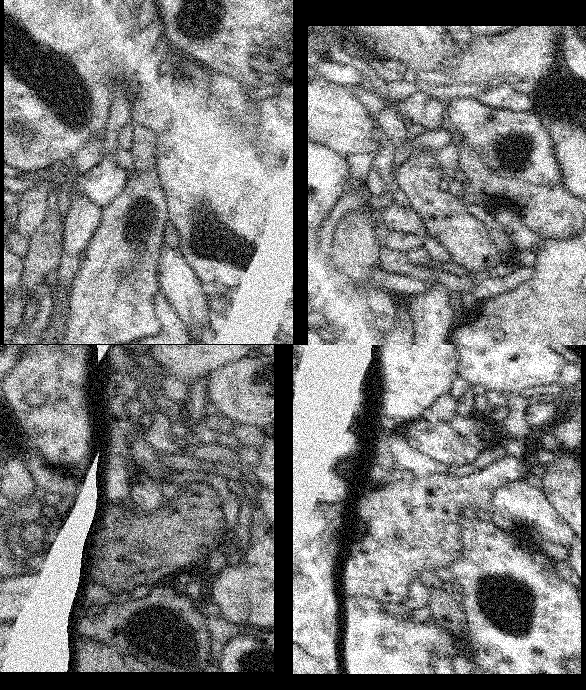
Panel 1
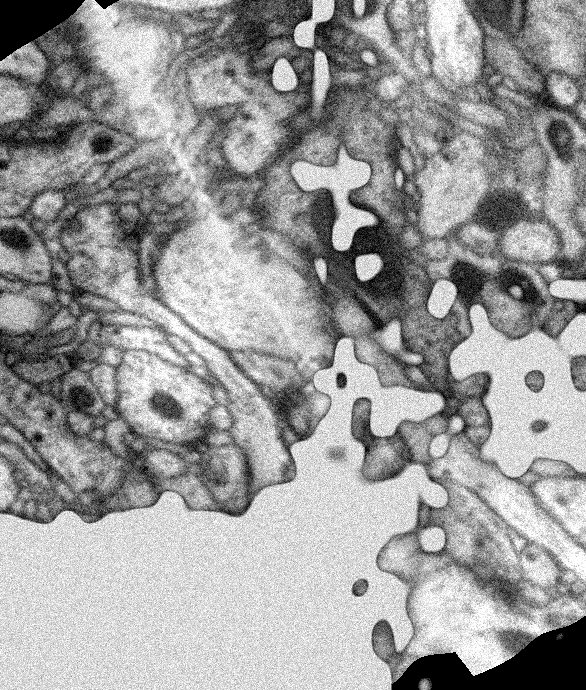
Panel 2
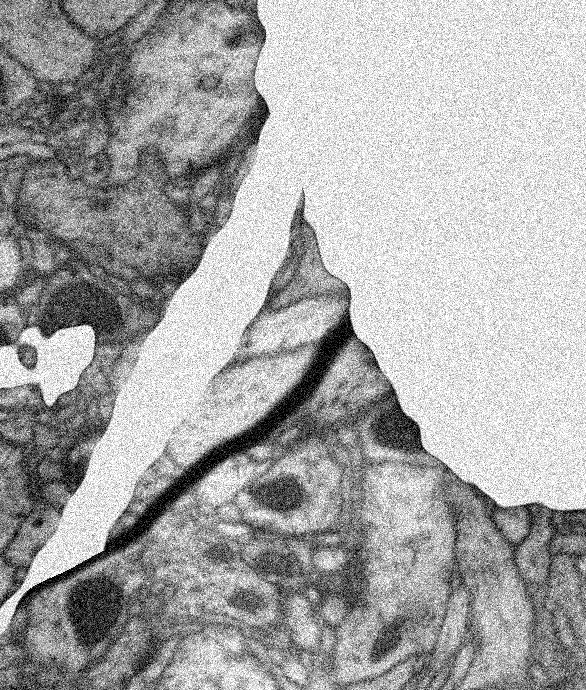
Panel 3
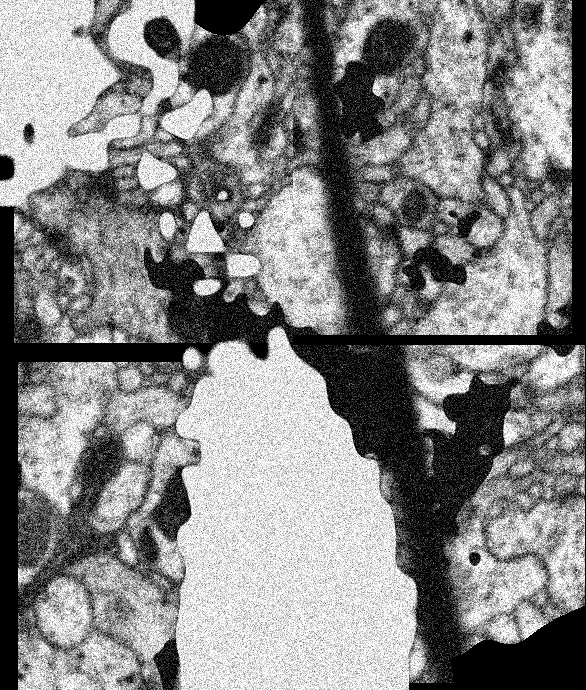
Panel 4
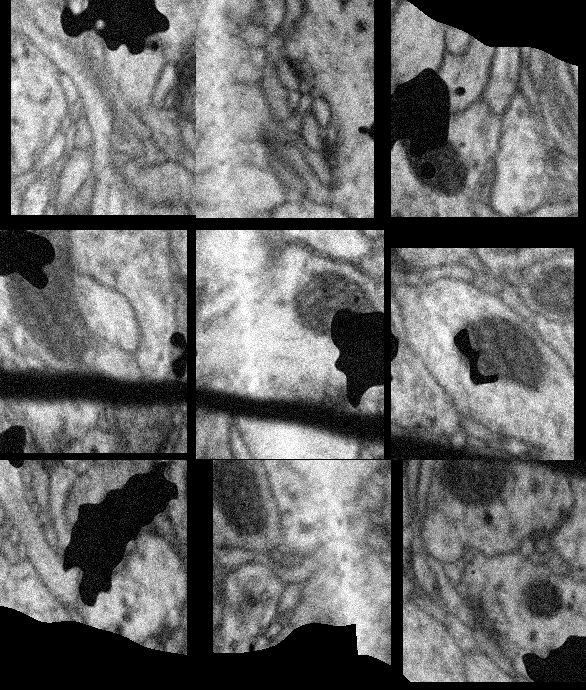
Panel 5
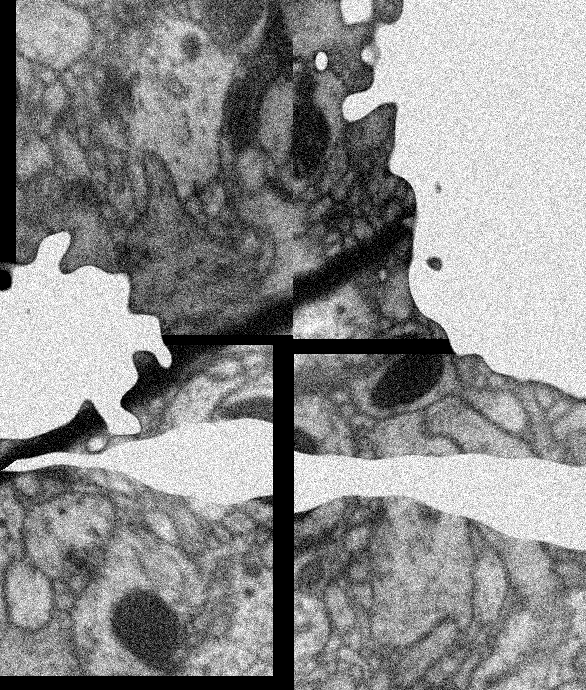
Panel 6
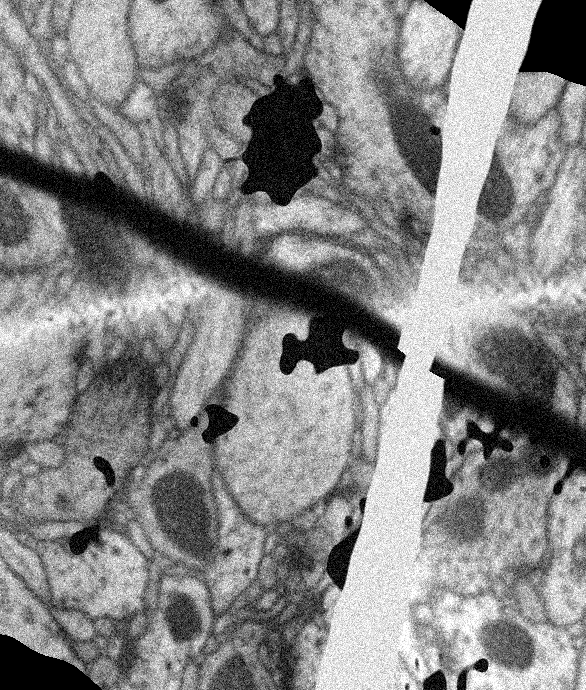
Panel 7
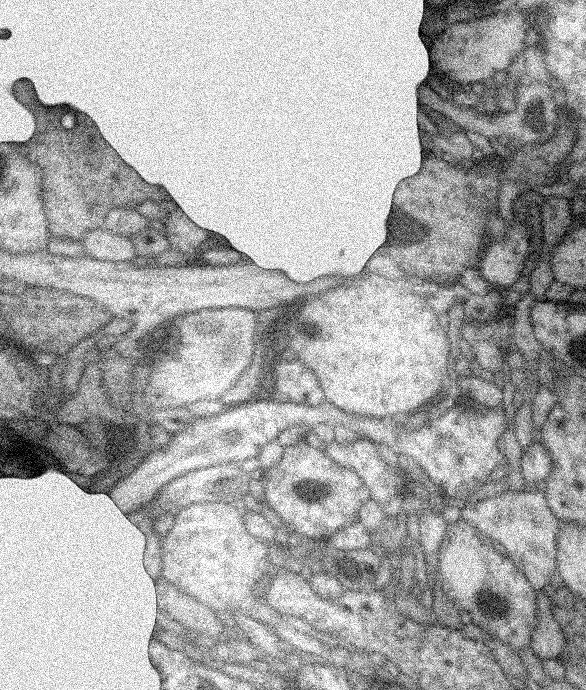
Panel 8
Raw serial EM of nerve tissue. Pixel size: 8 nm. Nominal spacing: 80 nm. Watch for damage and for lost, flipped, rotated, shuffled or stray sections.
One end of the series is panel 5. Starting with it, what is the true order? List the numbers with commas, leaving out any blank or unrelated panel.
5, 7, 1, 3, 6, 4, 8, 2

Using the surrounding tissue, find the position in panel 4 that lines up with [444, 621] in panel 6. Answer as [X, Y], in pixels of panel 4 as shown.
[552, 289]

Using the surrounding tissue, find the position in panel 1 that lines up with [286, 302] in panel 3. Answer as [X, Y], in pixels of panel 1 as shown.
[24, 571]

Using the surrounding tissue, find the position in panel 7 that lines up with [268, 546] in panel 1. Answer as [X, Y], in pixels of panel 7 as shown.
[62, 564]

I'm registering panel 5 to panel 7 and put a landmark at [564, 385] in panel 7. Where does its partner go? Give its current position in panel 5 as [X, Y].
[568, 374]

